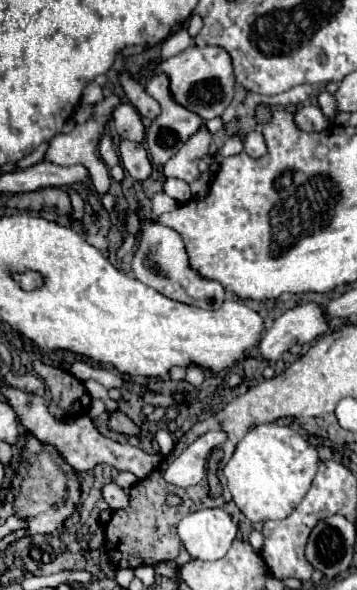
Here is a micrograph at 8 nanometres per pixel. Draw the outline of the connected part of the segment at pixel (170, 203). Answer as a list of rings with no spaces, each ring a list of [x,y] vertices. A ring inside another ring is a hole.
[[[160,192],[160,194],[156,194],[154,198],[152,198],[152,212],[158,216],[158,214],[164,214],[164,212],[170,212],[170,210],[174,210],[178,206],[178,202],[174,200],[174,198],[170,198],[168,194],[164,194],[164,192]]]

